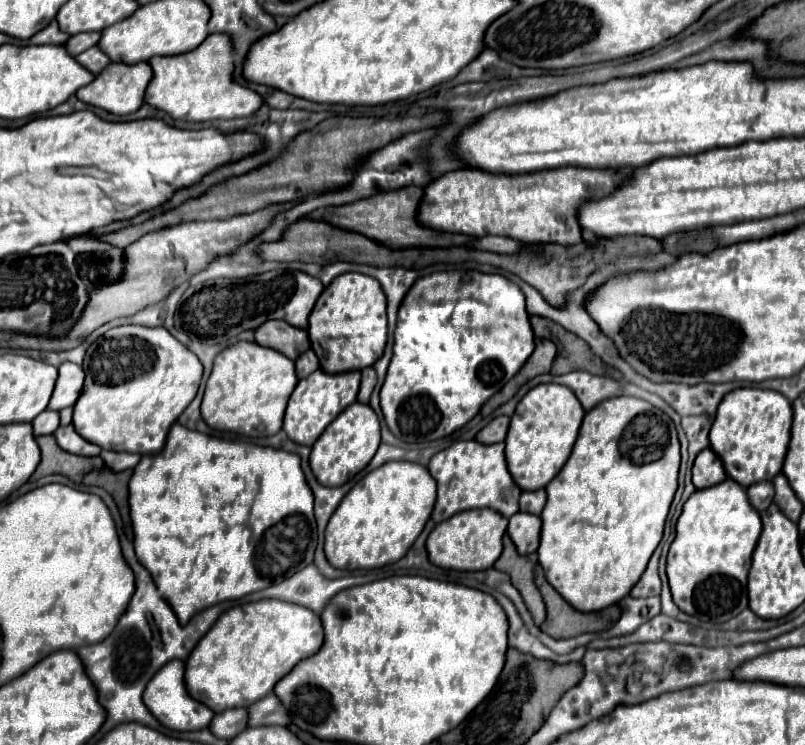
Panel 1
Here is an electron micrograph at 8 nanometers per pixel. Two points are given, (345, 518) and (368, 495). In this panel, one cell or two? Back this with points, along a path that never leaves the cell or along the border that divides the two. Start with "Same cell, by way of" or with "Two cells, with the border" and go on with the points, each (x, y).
Same cell, by way of (356, 509)

